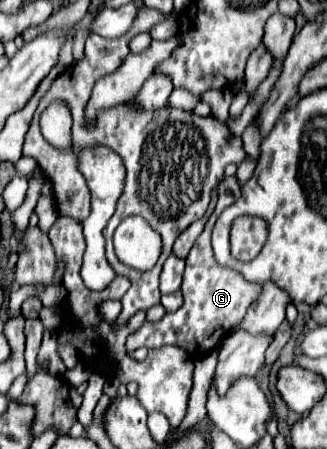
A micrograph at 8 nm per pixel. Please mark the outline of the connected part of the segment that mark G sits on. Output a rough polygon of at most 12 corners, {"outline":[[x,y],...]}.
{"outline":[[235,175],[187,257],[185,303],[127,337],[127,351],[213,351],[245,317],[259,285],[219,265],[211,229],[239,199]]}

